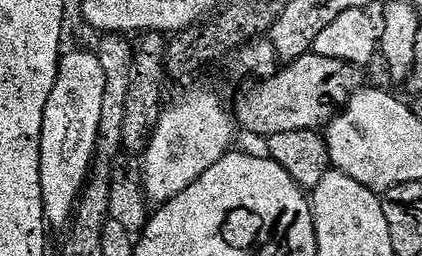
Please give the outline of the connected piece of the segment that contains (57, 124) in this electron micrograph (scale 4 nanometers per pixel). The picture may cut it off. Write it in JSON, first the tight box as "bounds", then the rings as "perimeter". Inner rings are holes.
{"bounds":[41,51,105,228],"perimeter":[[[71,51],[62,56],[59,60],[59,76],[53,85],[53,93],[49,93],[49,101],[43,110],[43,124],[41,125],[41,197],[43,198],[43,217],[52,228],[66,228],[72,222],[73,212],[76,204],[80,200],[80,195],[88,182],[89,174],[92,171],[92,164],[95,158],[95,147],[98,144],[98,125],[101,122],[101,103],[104,100],[105,92],[105,72],[101,69],[101,61],[98,60],[96,52],[90,51]]]}

